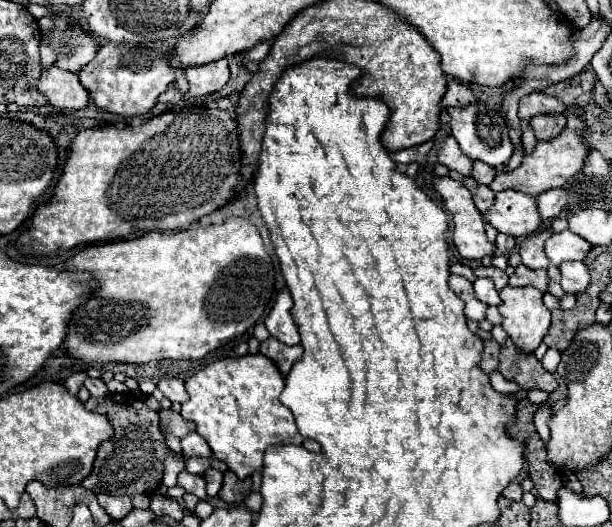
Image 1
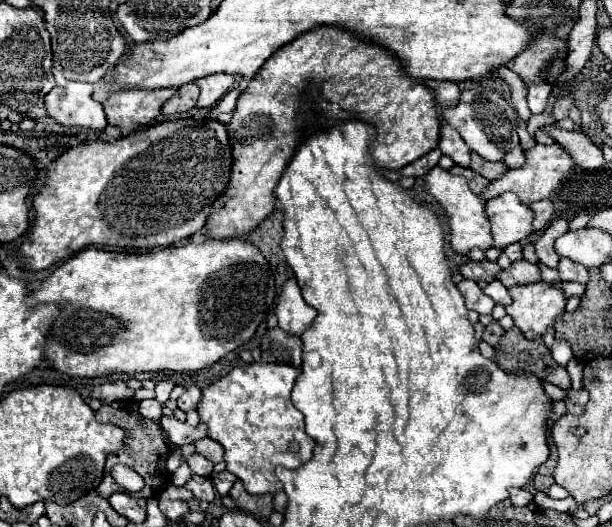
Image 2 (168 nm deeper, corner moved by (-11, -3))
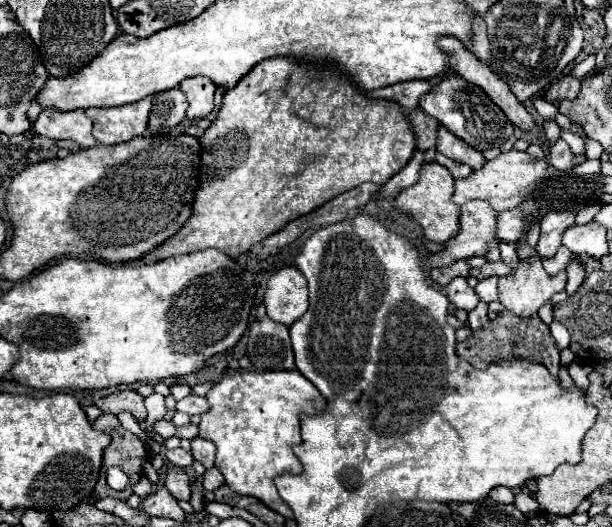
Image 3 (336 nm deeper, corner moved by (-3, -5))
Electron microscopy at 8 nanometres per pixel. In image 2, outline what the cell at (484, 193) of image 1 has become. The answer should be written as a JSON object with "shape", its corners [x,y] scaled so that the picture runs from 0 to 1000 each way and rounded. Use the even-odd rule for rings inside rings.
{"shape":[[[742,313],[742,317],[739,317],[739,328],[742,328],[742,332],[755,332],[755,336],[761,336],[761,340],[765,340],[768,359],[771,359],[778,370],[788,370],[788,366],[794,362],[794,355],[801,351],[801,343],[797,343],[797,340],[791,340],[791,336],[778,332],[778,328],[771,328],[768,321],[748,317],[748,313]]]}

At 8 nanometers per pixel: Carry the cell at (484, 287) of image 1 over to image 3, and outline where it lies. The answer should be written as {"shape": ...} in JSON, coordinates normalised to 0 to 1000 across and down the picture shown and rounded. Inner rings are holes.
{"shape":[[[801,526],[801,529],[791,529],[791,533],[781,533],[778,541],[778,556],[781,564],[791,571],[791,575],[801,575],[801,571],[810,571],[814,567],[814,526]]]}

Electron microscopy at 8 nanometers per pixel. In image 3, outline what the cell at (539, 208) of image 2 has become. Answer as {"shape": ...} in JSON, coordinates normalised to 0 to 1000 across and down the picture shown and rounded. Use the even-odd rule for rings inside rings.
{"shape":[[[846,393],[833,397],[833,400],[824,400],[824,404],[814,404],[810,419],[814,419],[810,423],[814,454],[827,457],[827,461],[850,457],[859,442],[859,431],[863,431],[863,419],[859,419],[856,404]]]}

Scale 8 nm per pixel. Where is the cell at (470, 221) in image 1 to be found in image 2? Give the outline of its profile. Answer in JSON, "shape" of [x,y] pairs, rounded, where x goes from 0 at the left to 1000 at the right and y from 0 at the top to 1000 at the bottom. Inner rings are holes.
{"shape":[[[712,313],[699,332],[693,332],[693,347],[696,347],[696,362],[722,385],[722,393],[725,393],[732,416],[735,416],[735,465],[745,480],[765,484],[778,469],[788,472],[788,476],[804,469],[801,423],[797,423],[797,408],[794,408],[794,397],[791,397],[791,381],[768,362],[765,343],[758,336],[722,324]]]}

